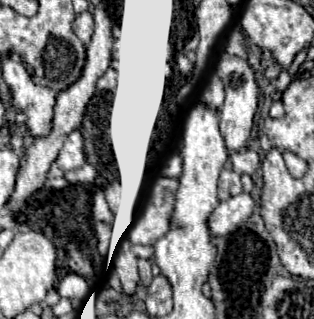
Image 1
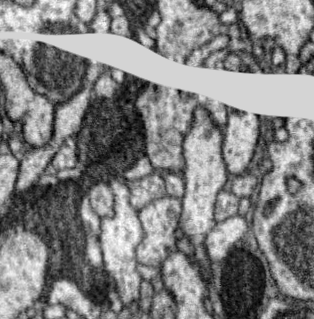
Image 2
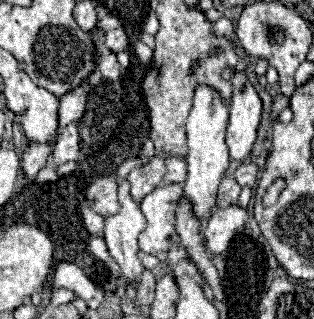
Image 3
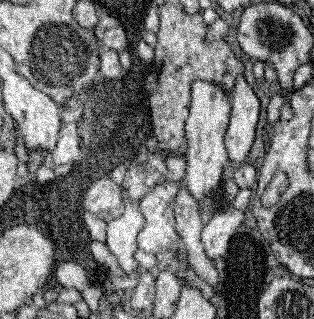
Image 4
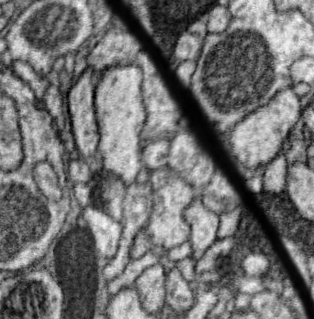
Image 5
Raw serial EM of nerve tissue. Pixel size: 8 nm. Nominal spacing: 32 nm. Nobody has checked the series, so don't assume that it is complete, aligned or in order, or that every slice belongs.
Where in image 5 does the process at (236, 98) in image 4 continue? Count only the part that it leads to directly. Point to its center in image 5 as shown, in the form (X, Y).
(83, 127)

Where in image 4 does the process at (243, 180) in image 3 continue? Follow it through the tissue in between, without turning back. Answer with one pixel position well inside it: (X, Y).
(246, 175)

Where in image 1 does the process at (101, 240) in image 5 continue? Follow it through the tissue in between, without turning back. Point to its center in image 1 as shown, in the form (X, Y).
(231, 213)

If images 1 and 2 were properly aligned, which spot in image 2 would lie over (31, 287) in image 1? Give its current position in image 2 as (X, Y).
(19, 293)

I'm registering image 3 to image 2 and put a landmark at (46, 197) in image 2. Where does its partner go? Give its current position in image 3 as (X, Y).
(47, 194)

